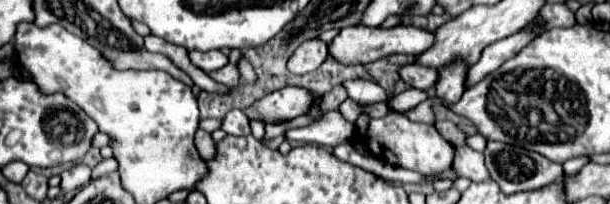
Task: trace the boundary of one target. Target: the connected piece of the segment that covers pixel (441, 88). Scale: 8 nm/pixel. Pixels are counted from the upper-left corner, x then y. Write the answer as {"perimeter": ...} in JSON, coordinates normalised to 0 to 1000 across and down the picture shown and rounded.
{"perimeter":[[[744,304],[738,324],[721,333],[721,392],[715,402],[715,480],[731,490],[734,510],[748,510],[761,461],[761,392],[764,392],[767,324],[761,304]]]}

